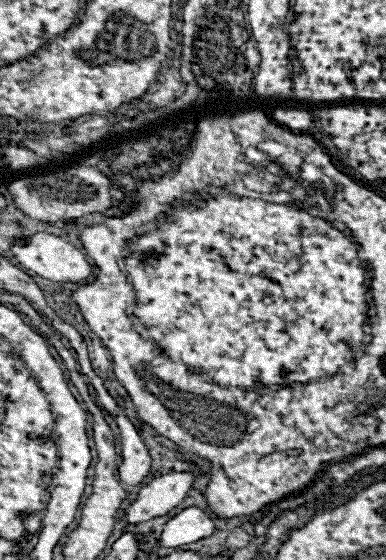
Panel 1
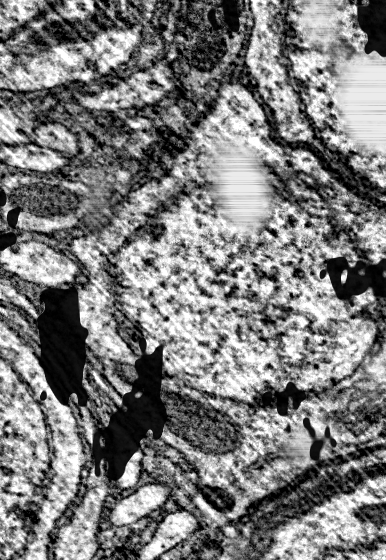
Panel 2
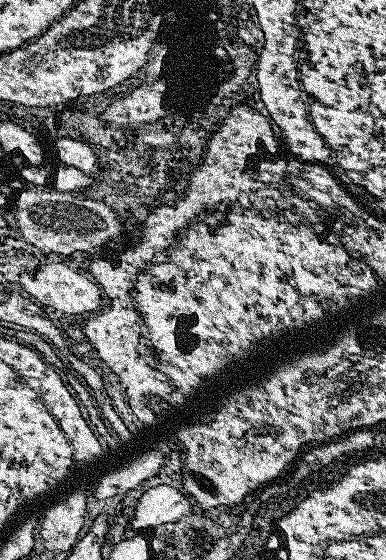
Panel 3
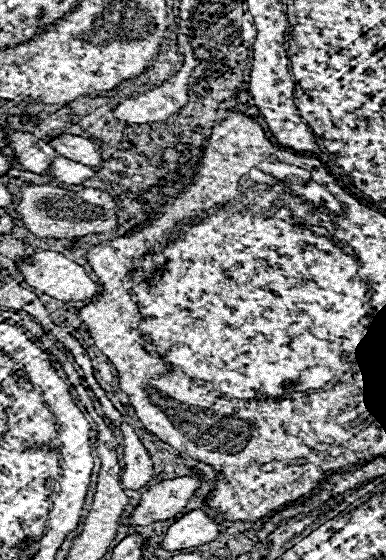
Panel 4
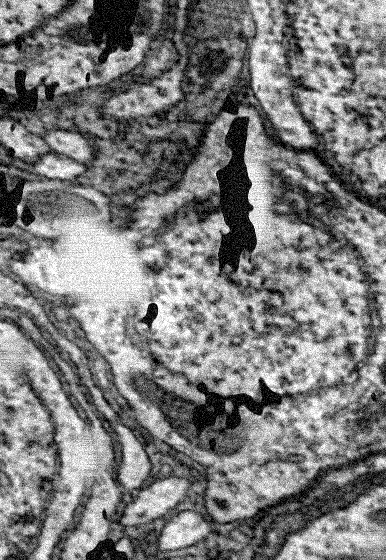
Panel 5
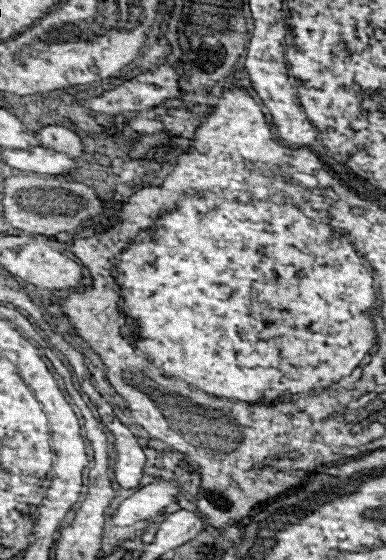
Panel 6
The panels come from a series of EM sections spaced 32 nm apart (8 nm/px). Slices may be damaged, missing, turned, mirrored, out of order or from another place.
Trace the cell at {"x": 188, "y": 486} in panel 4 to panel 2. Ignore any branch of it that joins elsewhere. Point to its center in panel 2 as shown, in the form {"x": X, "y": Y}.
{"x": 147, "y": 499}

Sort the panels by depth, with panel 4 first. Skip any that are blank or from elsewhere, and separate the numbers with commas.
4, 1, 5, 3, 6, 2

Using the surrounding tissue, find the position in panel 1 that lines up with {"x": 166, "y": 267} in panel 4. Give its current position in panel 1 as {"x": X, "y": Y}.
{"x": 164, "y": 252}

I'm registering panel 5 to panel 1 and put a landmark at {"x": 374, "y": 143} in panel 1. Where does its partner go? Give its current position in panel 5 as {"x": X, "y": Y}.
{"x": 377, "y": 160}

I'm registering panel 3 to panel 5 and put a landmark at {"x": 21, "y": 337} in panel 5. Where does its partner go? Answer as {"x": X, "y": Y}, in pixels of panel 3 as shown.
{"x": 41, "y": 363}

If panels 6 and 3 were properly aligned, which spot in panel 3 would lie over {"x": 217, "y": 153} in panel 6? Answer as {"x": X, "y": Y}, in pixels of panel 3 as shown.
{"x": 225, "y": 163}

